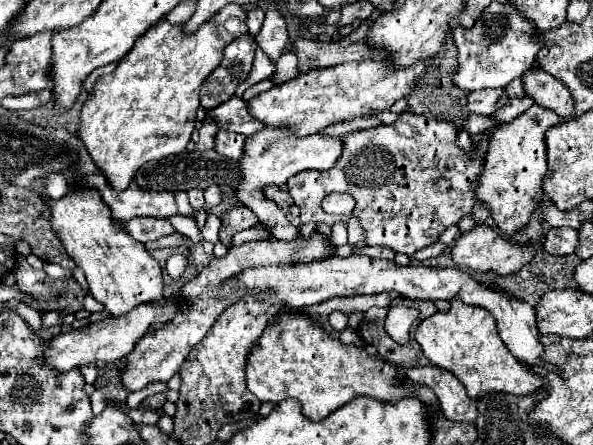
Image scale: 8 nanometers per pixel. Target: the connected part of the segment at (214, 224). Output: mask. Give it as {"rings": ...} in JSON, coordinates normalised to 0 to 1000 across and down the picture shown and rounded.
{"rings":[[[352,483],[352,488],[349,488],[349,501],[346,501],[342,519],[339,519],[339,524],[342,524],[342,537],[346,537],[346,542],[356,542],[356,546],[366,546],[366,542],[369,542],[369,533],[366,533],[369,506],[373,506],[373,492],[363,488],[363,483]]]}

